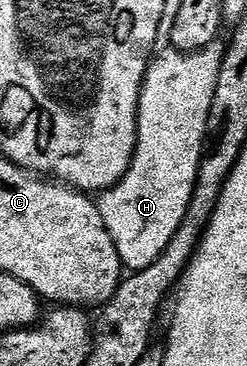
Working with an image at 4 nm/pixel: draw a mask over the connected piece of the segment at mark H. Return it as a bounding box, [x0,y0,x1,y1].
[97,40,225,271]

